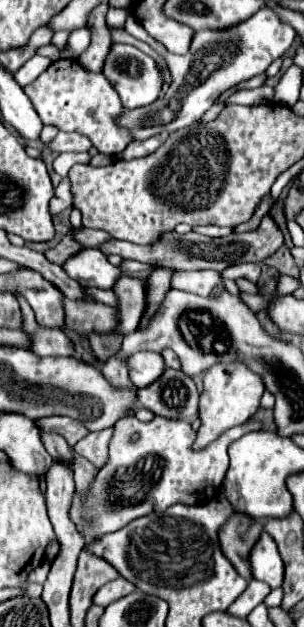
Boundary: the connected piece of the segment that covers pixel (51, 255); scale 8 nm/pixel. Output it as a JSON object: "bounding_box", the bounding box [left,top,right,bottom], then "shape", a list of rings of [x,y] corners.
{"bounding_box":[43,233,81,265],"shape":[[[69,233],[53,249],[47,249],[43,255],[47,257],[47,261],[51,261],[55,265],[61,265],[61,261],[65,261],[65,257],[69,257],[69,253],[77,253],[77,249],[81,249],[81,247],[79,247],[79,243],[73,241],[73,237]]]}

